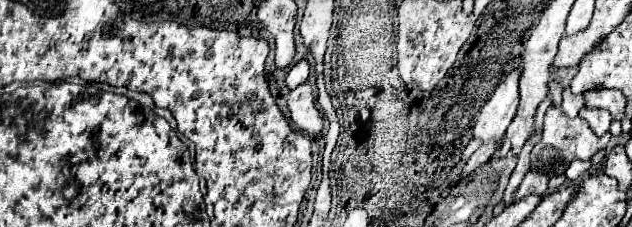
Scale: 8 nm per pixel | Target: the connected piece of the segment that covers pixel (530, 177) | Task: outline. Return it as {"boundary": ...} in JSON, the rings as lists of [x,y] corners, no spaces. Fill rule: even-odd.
{"boundary":[[[529,170],[515,196],[517,196],[517,200],[521,200],[527,194],[545,194],[547,192],[547,184],[549,184],[549,176],[547,174],[541,174],[537,170]]]}

